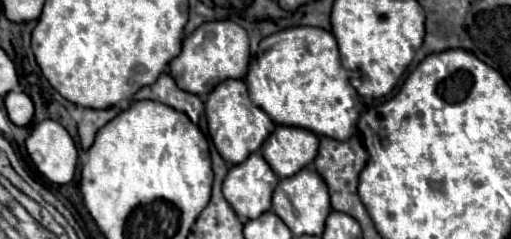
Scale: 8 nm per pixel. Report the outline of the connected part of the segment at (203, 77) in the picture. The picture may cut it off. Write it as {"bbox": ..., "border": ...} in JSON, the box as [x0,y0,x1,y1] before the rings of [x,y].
{"bbox":[169,21,249,95],"border":[[[211,21],[197,27],[183,41],[181,53],[169,63],[169,75],[177,81],[177,87],[207,95],[225,79],[243,79],[249,65],[249,37],[243,27],[233,21]]]}

